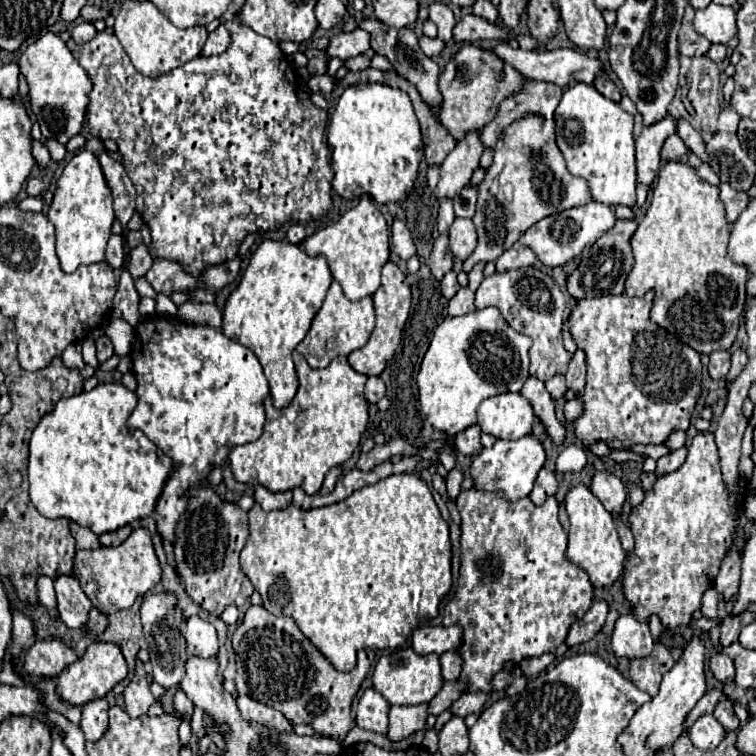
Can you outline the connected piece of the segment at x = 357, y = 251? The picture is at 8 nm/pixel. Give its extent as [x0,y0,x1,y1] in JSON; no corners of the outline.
[301,196,389,300]

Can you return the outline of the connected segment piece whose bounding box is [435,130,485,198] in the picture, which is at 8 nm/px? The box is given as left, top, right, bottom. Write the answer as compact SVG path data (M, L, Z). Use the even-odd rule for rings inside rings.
M471 130L455 150L441 164L441 180L435 188L437 198L453 198L471 180L471 174L479 168L479 158L485 146L481 146L481 130Z

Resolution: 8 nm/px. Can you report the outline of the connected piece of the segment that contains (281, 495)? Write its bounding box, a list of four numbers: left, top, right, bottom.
[253,486,293,510]

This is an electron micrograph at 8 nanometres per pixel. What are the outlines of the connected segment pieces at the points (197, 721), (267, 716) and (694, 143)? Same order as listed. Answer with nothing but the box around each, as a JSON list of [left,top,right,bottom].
[[191,708,205,738],[237,694,291,732],[677,120,711,164]]

